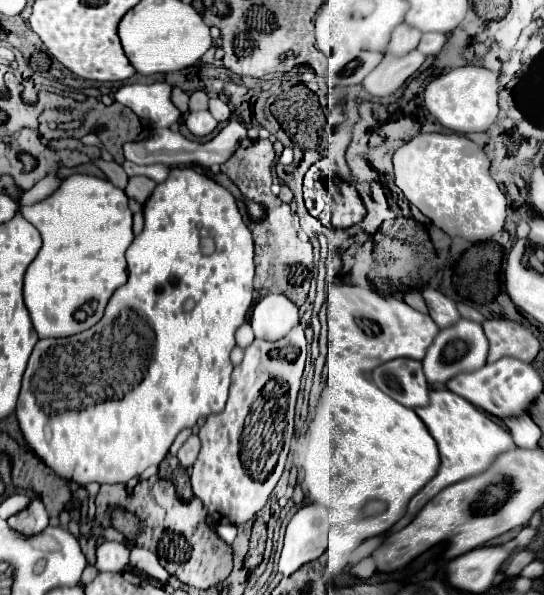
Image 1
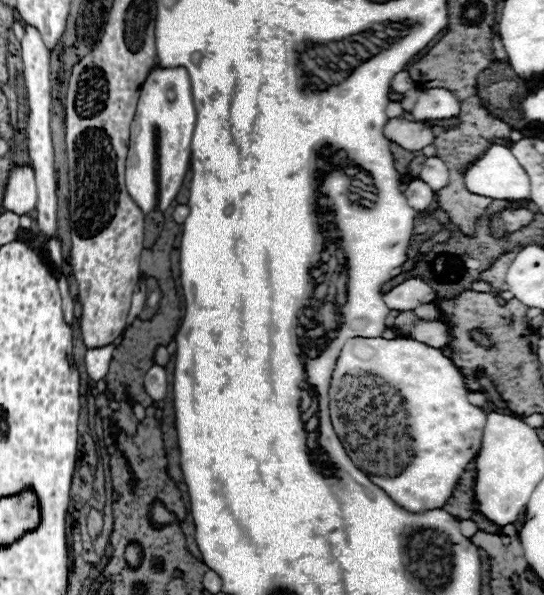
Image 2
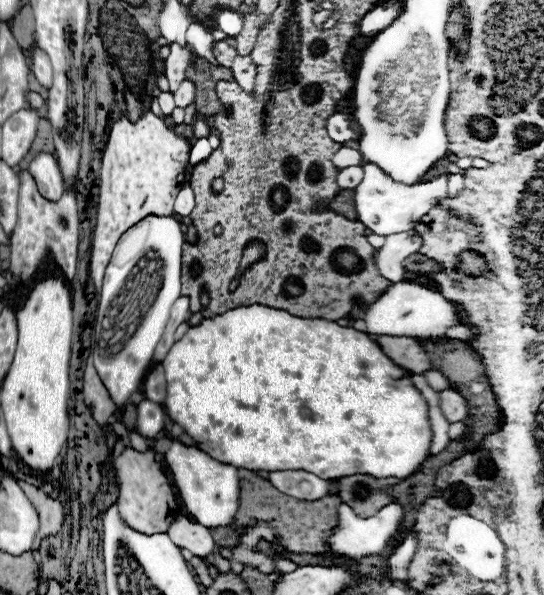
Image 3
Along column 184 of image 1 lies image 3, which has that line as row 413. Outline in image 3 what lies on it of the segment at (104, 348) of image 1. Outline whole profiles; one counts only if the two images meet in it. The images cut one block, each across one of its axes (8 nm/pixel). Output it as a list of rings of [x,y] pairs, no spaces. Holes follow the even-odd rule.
[[[262,304],[240,306],[234,310],[228,310],[220,316],[206,318],[198,326],[188,328],[186,334],[182,336],[182,340],[178,340],[170,348],[162,366],[164,366],[164,374],[166,374],[166,384],[168,384],[168,394],[166,394],[166,402],[164,402],[168,416],[178,426],[184,428],[184,432],[198,444],[198,448],[202,452],[206,452],[210,458],[214,458],[222,464],[230,464],[230,466],[246,468],[246,470],[254,470],[254,472],[258,472],[258,470],[266,470],[266,472],[306,470],[324,480],[352,476],[352,474],[370,474],[376,478],[394,476],[398,480],[404,480],[426,460],[426,452],[430,448],[432,430],[430,430],[430,422],[428,422],[428,404],[422,398],[422,394],[412,386],[410,372],[396,366],[368,334],[356,332],[346,326],[338,326],[336,322],[298,318],[284,310],[268,308]]]

